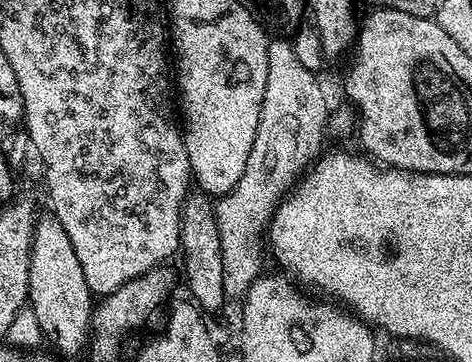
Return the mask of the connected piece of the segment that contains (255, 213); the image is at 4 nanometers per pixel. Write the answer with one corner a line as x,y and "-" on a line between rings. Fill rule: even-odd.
275,39
269,41
264,104
261,105
260,124
248,154
244,176
237,182
234,192
217,199
214,209
217,231
220,232
224,290
232,302
241,301
251,284
263,273
263,252
266,252
263,236
275,206
321,151
322,130
325,131
328,120
326,98
316,80
317,75
302,66
287,39

